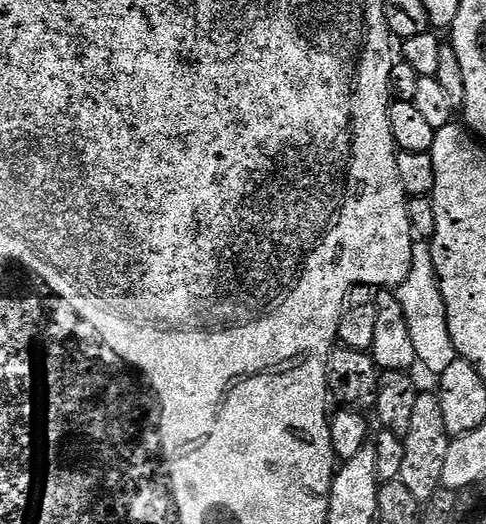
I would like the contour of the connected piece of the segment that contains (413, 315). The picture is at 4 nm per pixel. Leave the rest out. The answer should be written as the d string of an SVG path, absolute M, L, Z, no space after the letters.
M430 242L414 244L411 271L407 279L403 279L403 283L396 286L396 293L395 304L401 309L407 331L411 333L411 344L415 347L417 365L433 375L447 371L447 367L451 367L451 363L458 360L458 355L451 343L451 335L447 327L445 304L439 291Z

